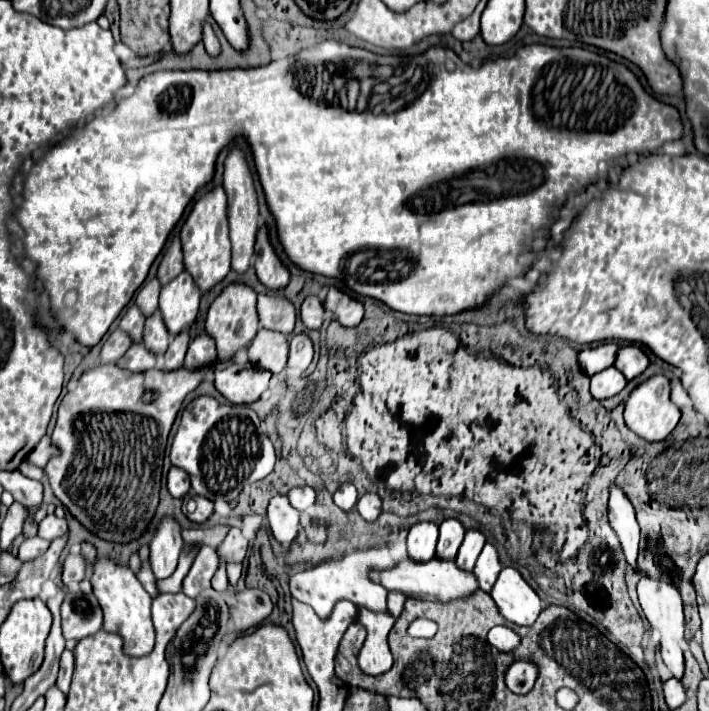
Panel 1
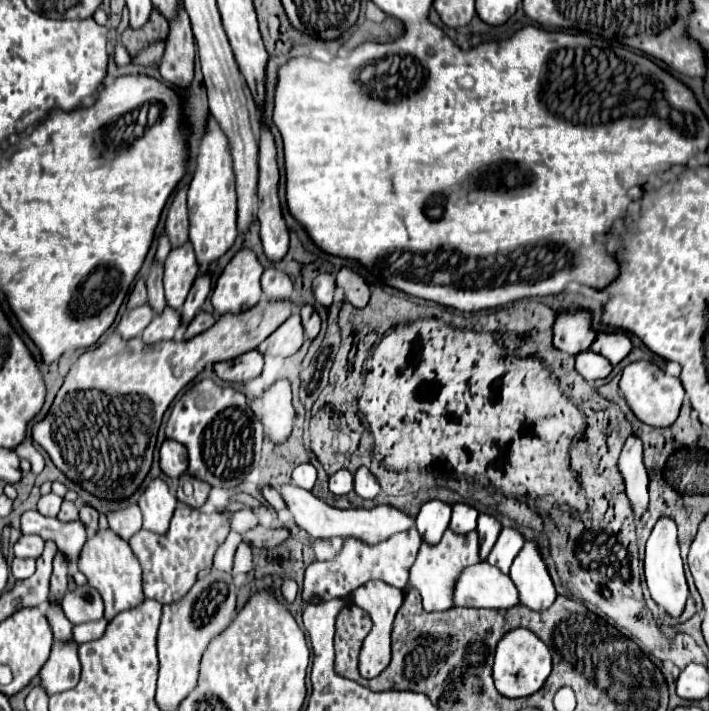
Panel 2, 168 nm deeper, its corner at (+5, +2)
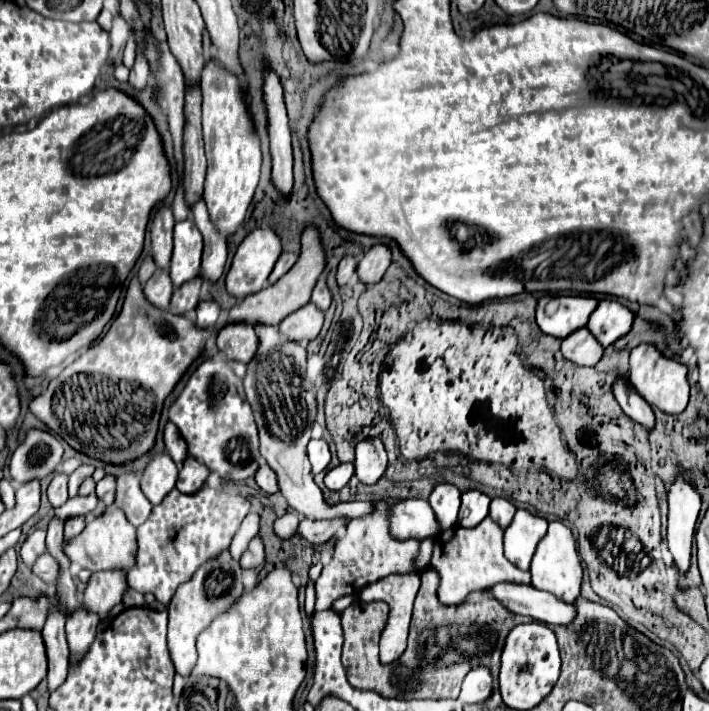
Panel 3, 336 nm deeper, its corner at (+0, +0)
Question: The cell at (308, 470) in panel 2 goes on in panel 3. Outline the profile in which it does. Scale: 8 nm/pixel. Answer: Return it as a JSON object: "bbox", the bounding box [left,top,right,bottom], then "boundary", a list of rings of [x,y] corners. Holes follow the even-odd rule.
{"bbox":[309,439,331,473],"boundary":[[[325,439],[309,441],[309,461],[313,465],[313,473],[321,473],[329,465],[331,451],[329,451],[329,443]]]}

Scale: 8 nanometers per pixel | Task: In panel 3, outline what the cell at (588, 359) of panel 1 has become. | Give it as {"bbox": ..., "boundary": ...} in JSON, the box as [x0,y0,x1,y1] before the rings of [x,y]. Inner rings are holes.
{"bbox":[535,295,597,337],"boundary":[[[543,295],[537,301],[537,309],[535,309],[535,319],[537,325],[543,333],[553,335],[553,337],[567,337],[569,333],[573,333],[579,327],[587,325],[589,315],[593,313],[593,309],[597,307],[597,299],[589,297],[589,295]]]}

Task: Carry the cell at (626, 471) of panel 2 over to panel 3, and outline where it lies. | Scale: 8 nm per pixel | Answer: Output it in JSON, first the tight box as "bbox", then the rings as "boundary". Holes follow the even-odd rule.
{"bbox":[613,375,655,431],"boundary":[[[619,375],[613,381],[613,393],[619,401],[619,405],[623,407],[623,411],[635,419],[637,423],[641,423],[643,427],[647,427],[649,431],[653,429],[655,417],[653,417],[653,409],[651,405],[629,385],[629,375]]]}

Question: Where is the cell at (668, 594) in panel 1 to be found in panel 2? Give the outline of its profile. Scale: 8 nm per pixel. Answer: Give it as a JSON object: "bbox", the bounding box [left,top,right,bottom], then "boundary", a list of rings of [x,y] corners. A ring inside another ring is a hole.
{"bbox":[644,519,688,619],"boundary":[[[660,519],[648,541],[646,541],[646,551],[644,551],[644,581],[648,587],[650,597],[658,605],[660,611],[664,611],[668,617],[678,619],[684,611],[686,599],[688,599],[688,585],[684,579],[684,569],[682,569],[682,557],[678,549],[678,531],[676,523],[672,519]]]}

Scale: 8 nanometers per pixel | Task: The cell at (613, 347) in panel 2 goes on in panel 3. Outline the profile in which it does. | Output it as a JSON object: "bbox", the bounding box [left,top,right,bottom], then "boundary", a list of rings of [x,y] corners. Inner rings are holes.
{"bbox":[587,299,633,347],"boundary":[[[601,299],[595,311],[591,313],[591,319],[587,321],[587,329],[595,335],[595,339],[603,347],[609,347],[619,337],[629,333],[631,325],[633,325],[633,313],[617,299]],[[593,321],[603,321],[603,323],[599,323],[593,329]]]}

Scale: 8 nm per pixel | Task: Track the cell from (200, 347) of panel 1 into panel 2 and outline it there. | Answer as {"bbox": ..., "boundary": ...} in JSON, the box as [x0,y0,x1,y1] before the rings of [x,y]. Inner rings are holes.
{"bbox":[184,313,216,339],"boundary":[[[198,313],[198,315],[194,317],[194,321],[186,327],[184,339],[192,339],[192,337],[196,337],[198,333],[204,333],[204,331],[210,329],[214,323],[216,323],[216,317],[214,317],[212,313]]]}

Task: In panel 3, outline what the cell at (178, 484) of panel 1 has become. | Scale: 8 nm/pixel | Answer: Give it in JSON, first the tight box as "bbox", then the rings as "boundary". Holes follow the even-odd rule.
{"bbox":[163,421,187,465],"boundary":[[[167,421],[167,425],[165,425],[163,439],[165,439],[165,447],[167,447],[169,455],[173,457],[173,461],[177,465],[183,465],[183,459],[187,457],[187,443],[185,443],[183,435],[179,435],[179,429],[171,421]]]}

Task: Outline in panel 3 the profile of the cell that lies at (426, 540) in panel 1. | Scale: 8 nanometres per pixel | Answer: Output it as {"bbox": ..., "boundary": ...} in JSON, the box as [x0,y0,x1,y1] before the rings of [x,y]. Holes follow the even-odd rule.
{"bbox":[429,483,461,531],"boundary":[[[439,483],[431,491],[429,503],[431,503],[443,531],[457,525],[457,515],[459,515],[459,505],[461,505],[461,491],[457,485]]]}

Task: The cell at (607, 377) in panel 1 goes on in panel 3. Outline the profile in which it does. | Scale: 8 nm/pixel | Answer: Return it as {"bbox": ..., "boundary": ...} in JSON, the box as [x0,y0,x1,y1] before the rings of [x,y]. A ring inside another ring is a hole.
{"bbox":[561,327,603,367],"boundary":[[[583,327],[583,329],[567,335],[567,339],[561,339],[561,353],[577,365],[595,367],[603,355],[603,347],[599,341],[593,339],[591,331],[587,331]]]}

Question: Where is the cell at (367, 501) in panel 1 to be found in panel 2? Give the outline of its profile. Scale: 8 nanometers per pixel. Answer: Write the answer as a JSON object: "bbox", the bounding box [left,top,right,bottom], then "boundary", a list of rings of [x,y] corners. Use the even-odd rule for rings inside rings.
{"bbox":[354,469,380,499],"boundary":[[[358,469],[358,473],[354,475],[354,491],[362,497],[362,499],[376,499],[380,493],[380,485],[376,481],[376,477],[368,471],[368,469]]]}

